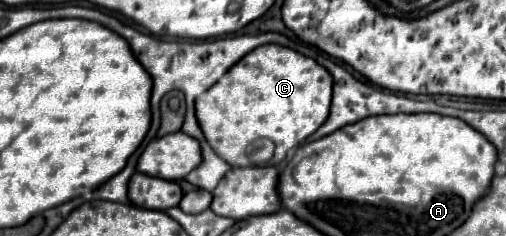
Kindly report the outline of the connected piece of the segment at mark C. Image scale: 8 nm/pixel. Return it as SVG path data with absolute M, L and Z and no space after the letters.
M262 45L236 63L228 75L222 75L216 87L210 87L196 99L196 117L216 155L232 167L250 165L246 147L260 137L274 141L278 149L274 151L272 163L278 163L328 119L330 99L332 75L322 65L294 49Z

